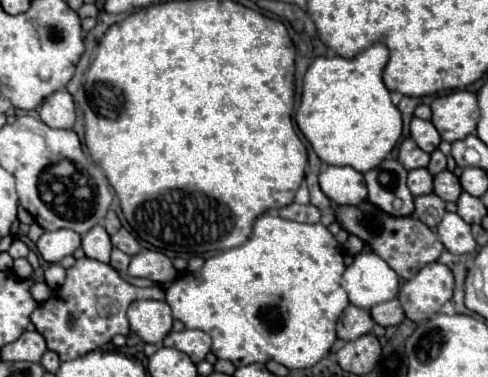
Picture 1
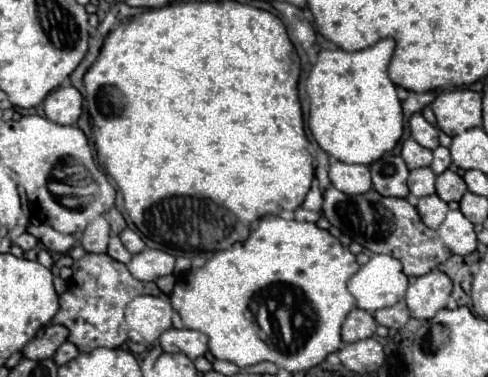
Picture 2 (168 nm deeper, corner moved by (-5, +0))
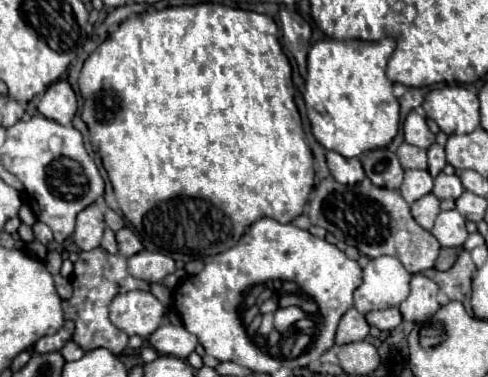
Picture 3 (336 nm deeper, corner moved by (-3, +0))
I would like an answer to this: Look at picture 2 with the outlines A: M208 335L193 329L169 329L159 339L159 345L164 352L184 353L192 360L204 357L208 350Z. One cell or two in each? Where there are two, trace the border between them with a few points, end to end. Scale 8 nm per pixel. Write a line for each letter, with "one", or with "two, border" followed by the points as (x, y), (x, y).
A: one

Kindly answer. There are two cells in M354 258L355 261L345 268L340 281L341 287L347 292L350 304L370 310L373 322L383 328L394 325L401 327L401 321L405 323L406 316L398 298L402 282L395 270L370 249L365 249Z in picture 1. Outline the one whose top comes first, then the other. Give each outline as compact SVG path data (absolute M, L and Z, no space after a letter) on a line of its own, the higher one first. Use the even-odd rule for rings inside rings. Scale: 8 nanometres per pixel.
M365 249L364 252L354 256L354 260L350 266L345 268L341 277L341 287L347 292L350 304L361 309L371 310L371 308L379 303L390 301L398 298L401 280L395 270L379 257L372 250Z
M399 298L391 299L373 306L370 310L372 320L383 328L390 326L401 327L401 321L405 323L406 316L399 302Z

